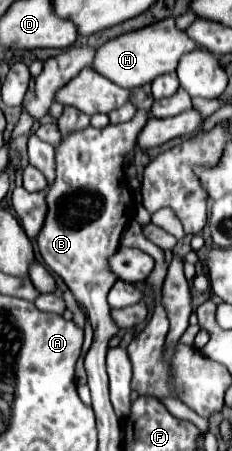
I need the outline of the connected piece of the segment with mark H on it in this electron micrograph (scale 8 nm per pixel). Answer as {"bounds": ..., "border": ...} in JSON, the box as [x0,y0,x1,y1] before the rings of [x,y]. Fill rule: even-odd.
{"bounds":[93,18,207,88],"border":[[[167,18],[153,26],[141,28],[137,32],[123,34],[117,40],[109,40],[95,52],[93,66],[99,74],[107,76],[111,82],[115,82],[123,88],[137,88],[137,86],[145,86],[145,84],[153,82],[157,76],[175,72],[179,58],[191,50],[207,50],[207,48],[203,48],[195,40],[187,38],[187,34],[175,26],[175,20]]]}

